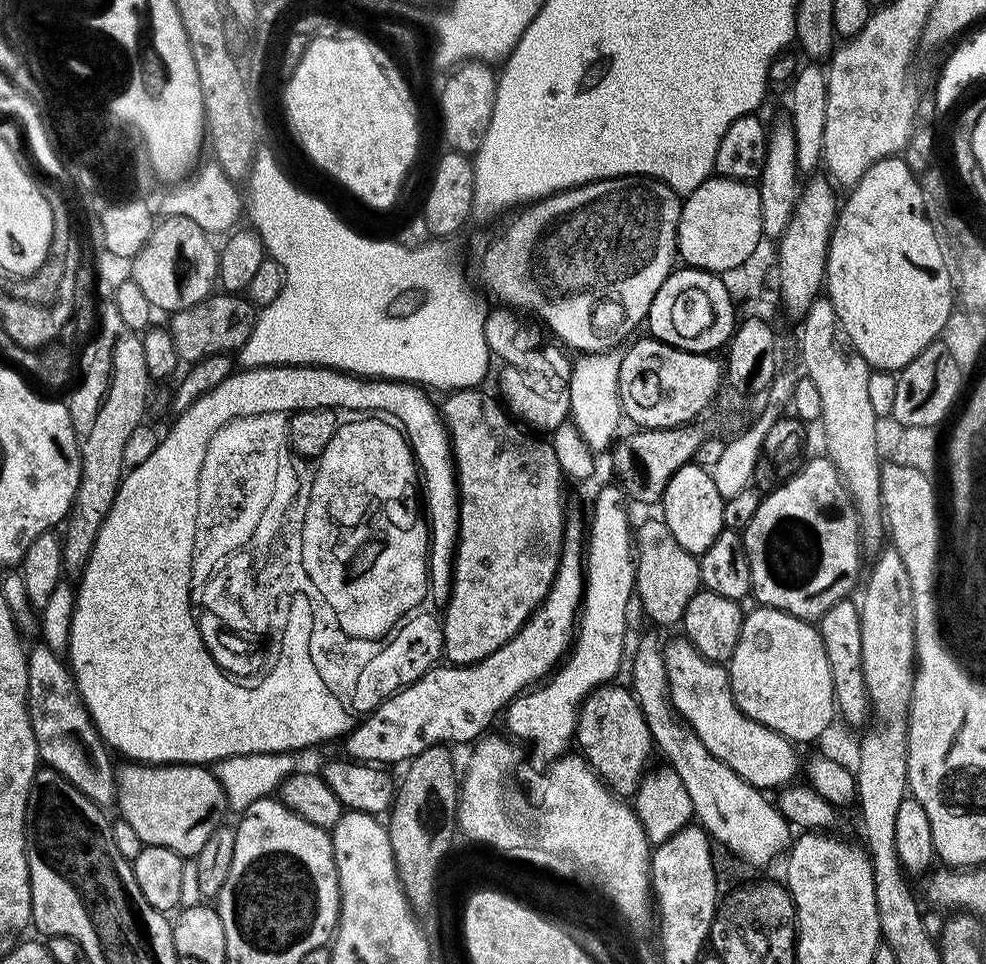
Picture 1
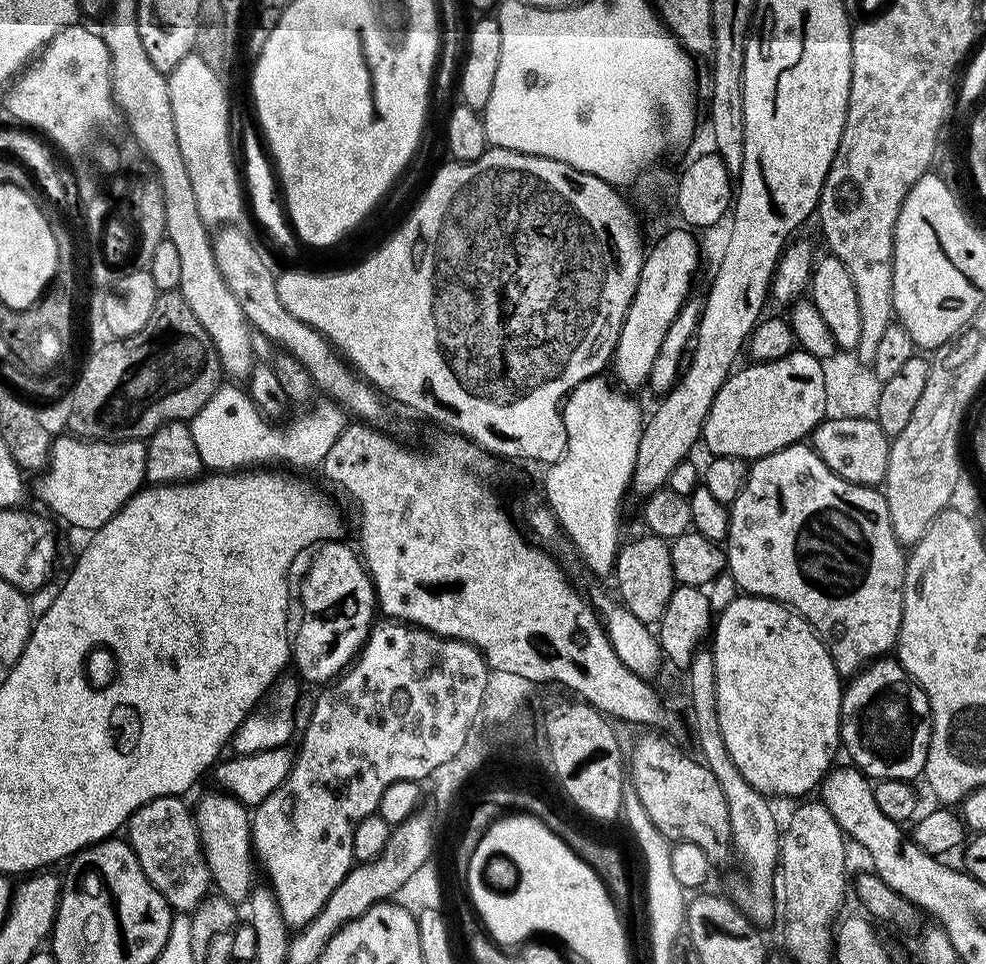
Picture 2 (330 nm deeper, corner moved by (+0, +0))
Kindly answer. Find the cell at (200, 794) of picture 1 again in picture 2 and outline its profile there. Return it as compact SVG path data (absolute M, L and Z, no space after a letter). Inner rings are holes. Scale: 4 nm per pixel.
M221 791L208 792L194 804L196 833L200 835L200 849L208 863L212 883L219 895L227 898L231 904L243 905L249 899L254 885L254 849L252 847L252 822L250 812L235 797Z

